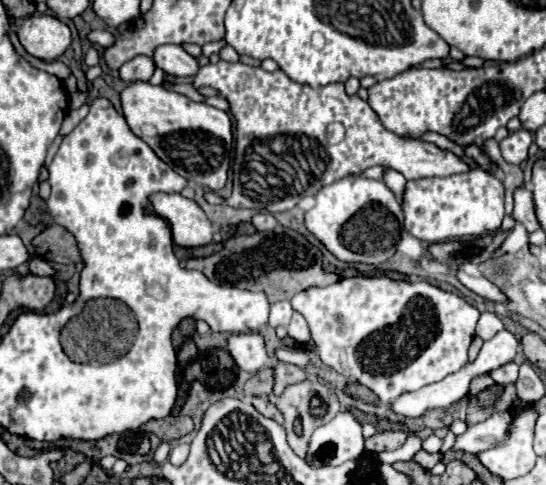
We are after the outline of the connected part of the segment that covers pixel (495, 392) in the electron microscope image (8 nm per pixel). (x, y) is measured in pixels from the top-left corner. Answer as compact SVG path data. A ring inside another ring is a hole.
M496 383L496 385L492 385L492 387L486 387L484 391L480 391L480 393L476 395L476 405L482 407L482 409L494 407L494 405L500 401L502 393L504 393L504 385L498 385L498 383Z

